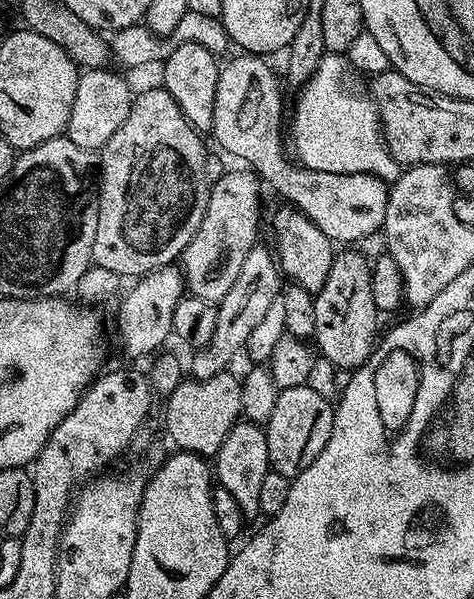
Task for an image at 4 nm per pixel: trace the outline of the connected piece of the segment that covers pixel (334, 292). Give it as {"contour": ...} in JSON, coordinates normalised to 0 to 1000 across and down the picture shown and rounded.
{"contour":[[[732,412],[709,421],[703,446],[694,446],[694,466],[686,466],[686,479],[677,479],[677,486],[662,491],[662,574],[673,574],[673,583],[694,608],[709,609],[715,616],[732,616],[730,619],[764,613],[791,583],[804,556],[804,524],[787,506],[787,486],[778,486],[783,444],[776,431],[766,431],[749,416],[753,414]]]}

